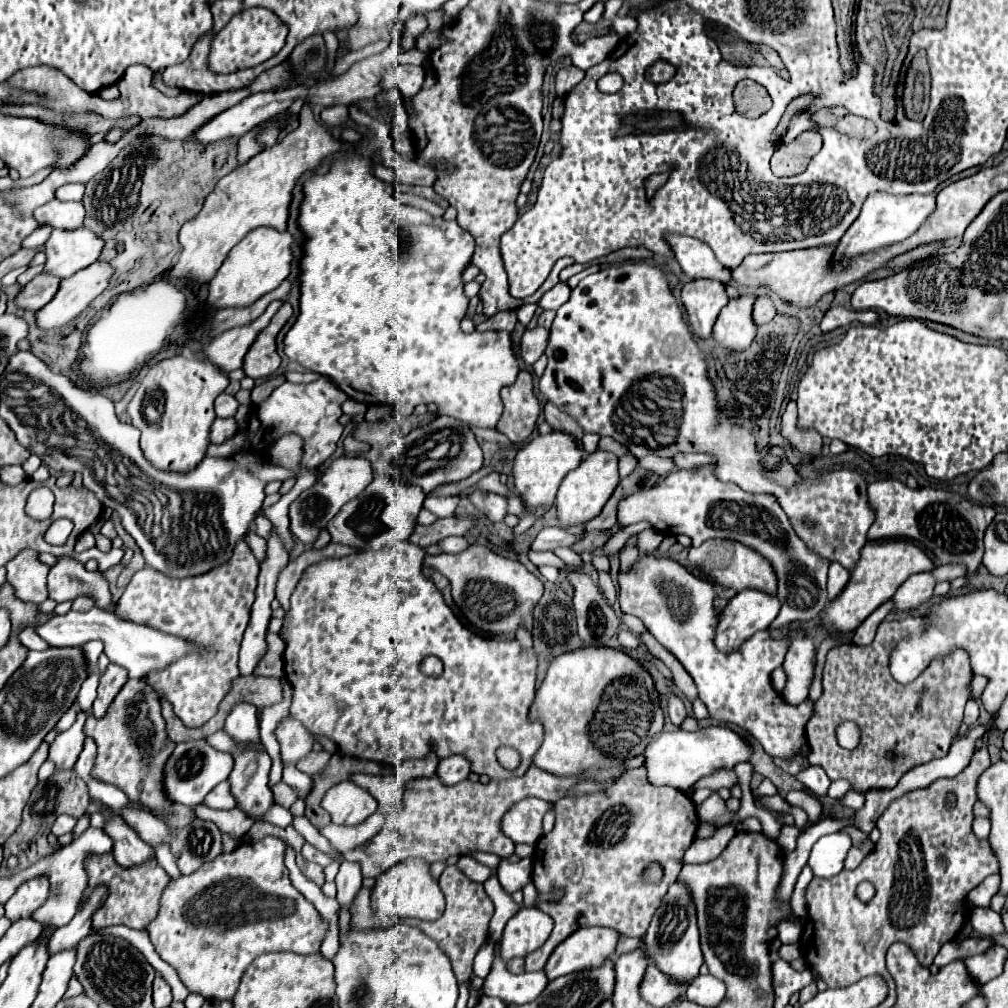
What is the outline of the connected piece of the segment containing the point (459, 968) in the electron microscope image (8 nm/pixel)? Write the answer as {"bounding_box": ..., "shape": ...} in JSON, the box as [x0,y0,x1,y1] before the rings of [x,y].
{"bounding_box":[409,867,493,981],"shape":[[[445,867],[441,879],[443,879],[443,895],[447,901],[445,913],[437,921],[409,919],[409,923],[413,927],[419,927],[427,937],[431,937],[439,945],[439,949],[449,957],[457,981],[465,981],[471,977],[473,957],[489,933],[487,927],[493,915],[493,901],[487,897],[481,883],[469,881],[457,867]]]}

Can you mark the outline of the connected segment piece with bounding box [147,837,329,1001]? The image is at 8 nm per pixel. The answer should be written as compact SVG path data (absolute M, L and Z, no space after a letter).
M263 837L263 841L243 843L231 853L221 853L215 861L201 865L191 875L171 879L161 897L159 915L149 923L147 933L155 951L163 961L173 965L179 979L191 993L199 993L205 999L231 1001L243 973L259 955L271 951L293 951L301 955L319 953L329 923L313 907L313 903L293 887L283 859L285 843L279 837Z

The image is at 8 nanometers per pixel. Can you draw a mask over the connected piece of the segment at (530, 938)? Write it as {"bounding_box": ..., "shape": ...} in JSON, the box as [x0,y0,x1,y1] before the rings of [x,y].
{"bounding_box":[501,907,553,961],"shape":[[[521,907],[517,915],[513,915],[503,931],[501,955],[505,961],[511,957],[525,957],[527,953],[541,947],[553,929],[553,921],[541,909]]]}

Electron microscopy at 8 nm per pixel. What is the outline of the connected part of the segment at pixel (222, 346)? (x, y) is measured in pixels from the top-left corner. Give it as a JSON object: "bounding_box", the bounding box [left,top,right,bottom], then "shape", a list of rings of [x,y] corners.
{"bounding_box":[203,301,281,375],"shape":[[[271,301],[269,307],[259,319],[255,319],[251,325],[235,327],[211,341],[211,345],[203,351],[205,359],[213,363],[217,369],[221,369],[225,375],[233,369],[239,369],[243,365],[243,357],[249,349],[249,345],[255,341],[255,337],[261,333],[263,327],[271,321],[271,317],[277,313],[281,307],[281,301]]]}

